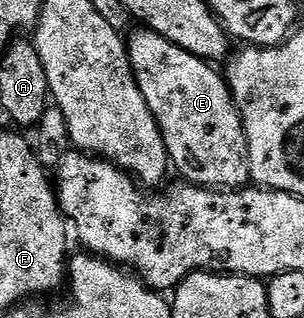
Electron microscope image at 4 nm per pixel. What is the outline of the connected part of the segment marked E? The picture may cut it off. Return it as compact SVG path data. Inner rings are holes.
M149 30L138 31L142 32L131 31L128 36L130 65L140 86L140 94L144 94L144 102L148 102L152 118L156 118L173 171L179 172L183 181L203 188L238 190L249 185L251 179L248 138L242 125L242 115L238 113L234 97L230 95L230 85L226 83L223 73L219 69L217 72L214 69L217 67L201 60L199 56L193 56L188 50L168 42L168 38L160 34Z

